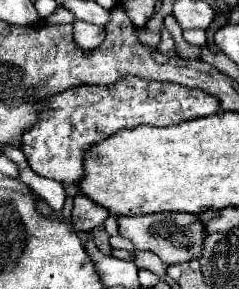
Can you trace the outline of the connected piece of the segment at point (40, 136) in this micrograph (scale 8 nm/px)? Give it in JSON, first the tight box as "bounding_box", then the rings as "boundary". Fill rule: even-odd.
{"bounding_box":[23,76,221,184],"boundary":[[[125,76],[111,86],[81,84],[49,98],[49,106],[39,112],[39,120],[23,132],[23,152],[29,168],[57,182],[77,184],[83,180],[83,156],[99,140],[105,140],[119,130],[131,130],[141,124],[171,126],[185,120],[217,114],[221,102],[217,96],[199,88],[185,88],[169,82],[153,82],[137,76]]]}

